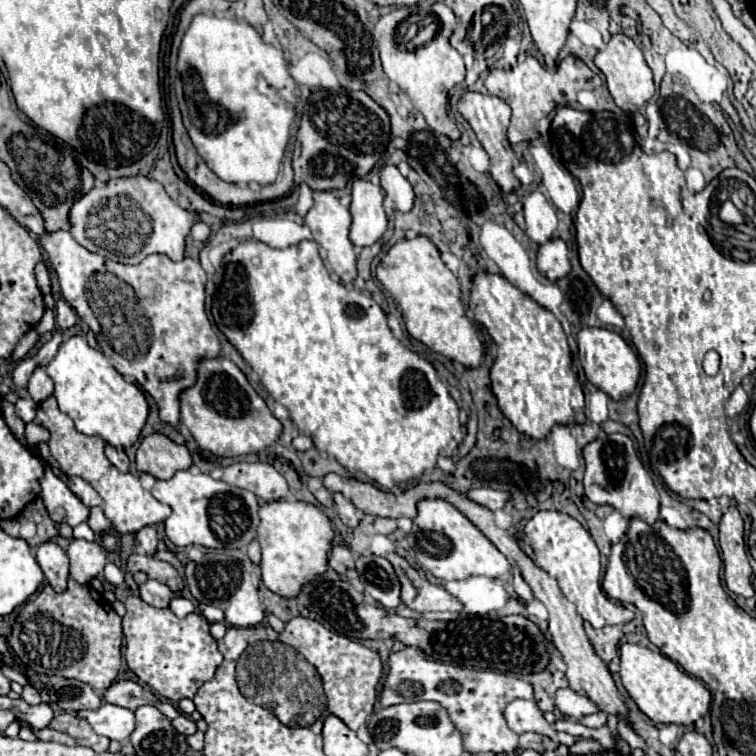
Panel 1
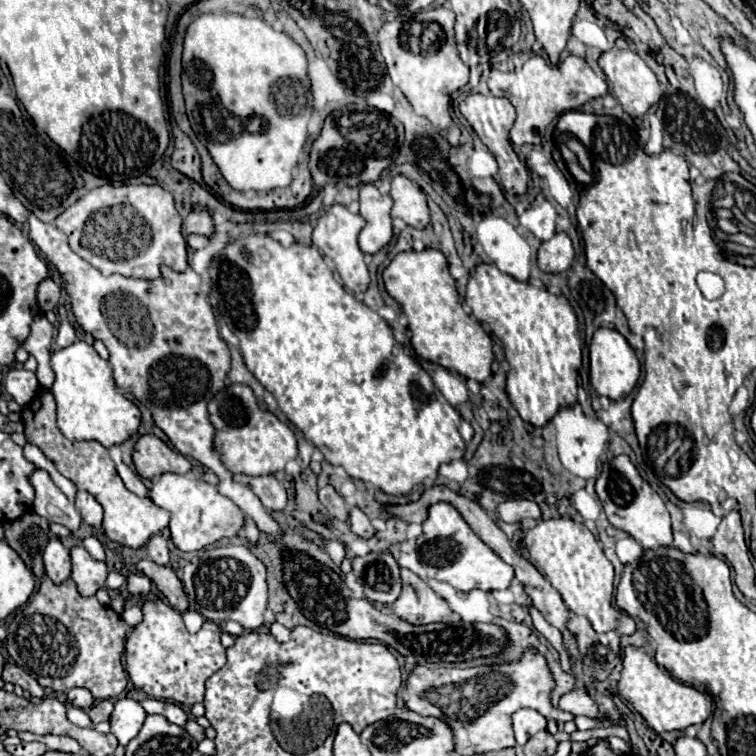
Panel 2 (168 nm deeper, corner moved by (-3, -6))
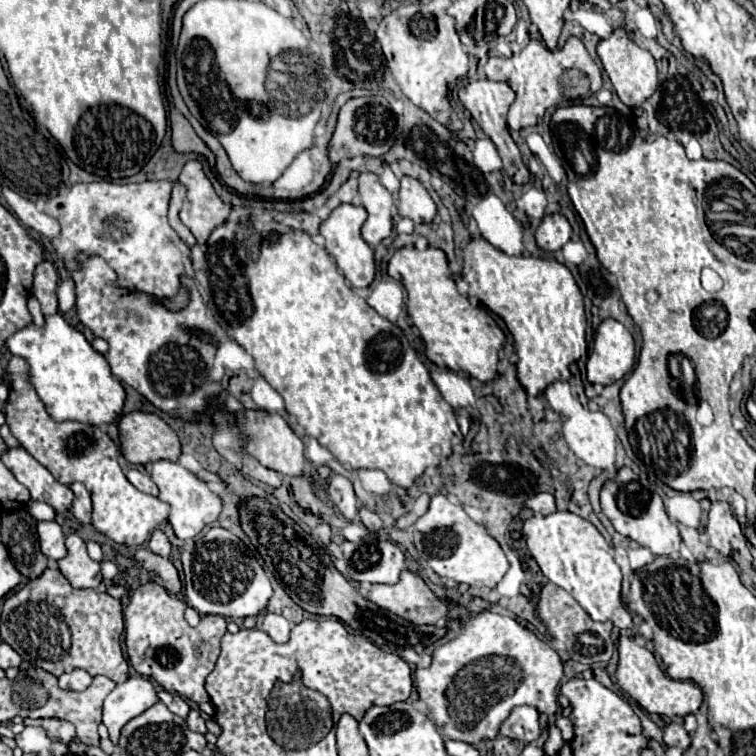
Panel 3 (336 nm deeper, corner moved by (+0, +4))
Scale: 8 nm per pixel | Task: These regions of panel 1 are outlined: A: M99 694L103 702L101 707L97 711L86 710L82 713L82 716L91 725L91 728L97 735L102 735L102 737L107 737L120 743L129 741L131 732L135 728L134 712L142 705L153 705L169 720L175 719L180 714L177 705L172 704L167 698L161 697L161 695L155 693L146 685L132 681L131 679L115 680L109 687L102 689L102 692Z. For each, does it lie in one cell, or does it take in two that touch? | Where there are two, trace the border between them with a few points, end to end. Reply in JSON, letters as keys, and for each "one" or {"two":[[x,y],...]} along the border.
{"A":{"two":[[103,703],[108,702],[124,706],[133,712]]}}

